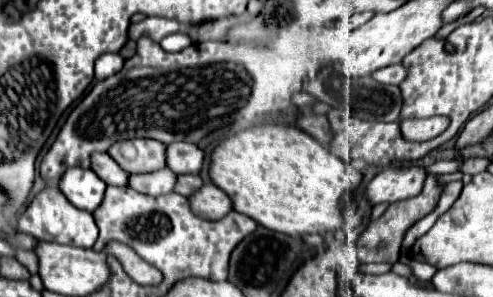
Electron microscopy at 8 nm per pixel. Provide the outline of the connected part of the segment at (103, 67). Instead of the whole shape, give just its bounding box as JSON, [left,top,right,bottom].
[96,54,124,80]

